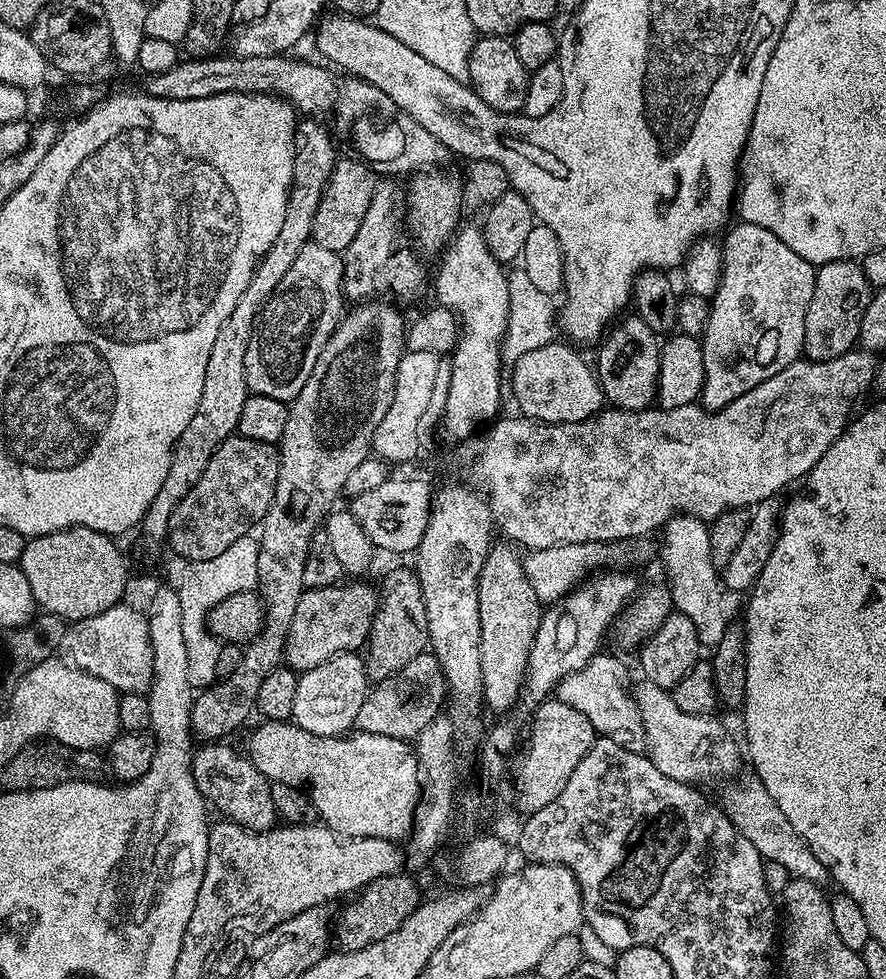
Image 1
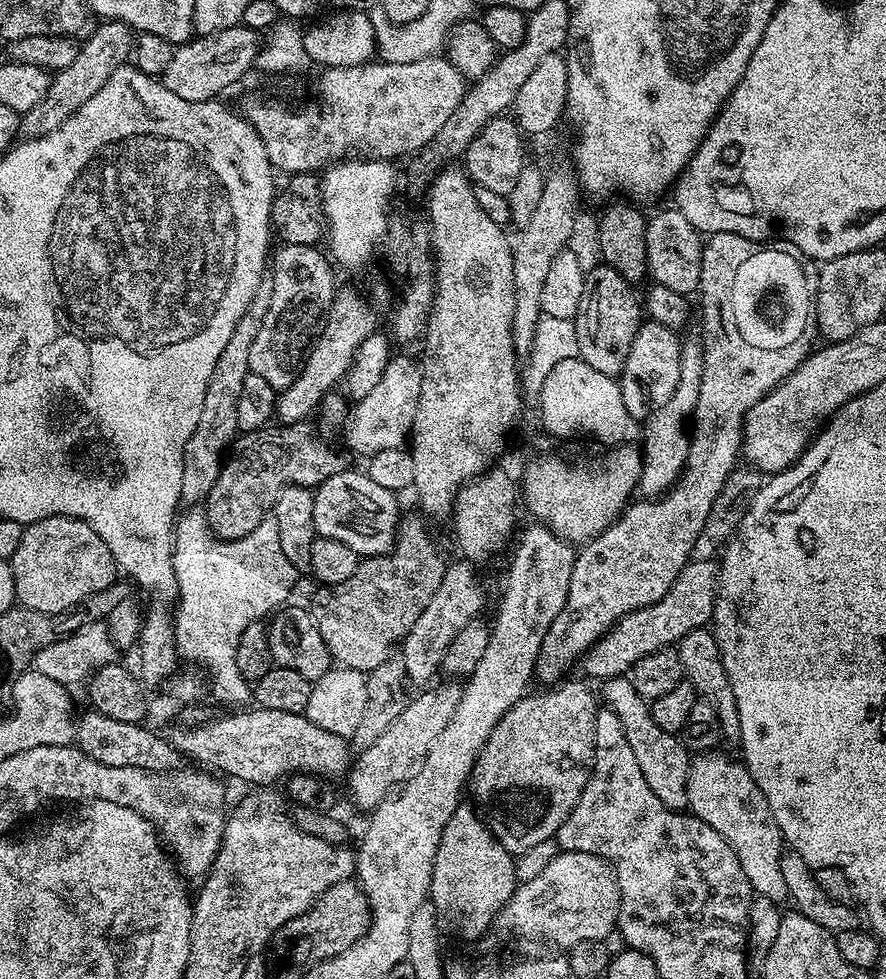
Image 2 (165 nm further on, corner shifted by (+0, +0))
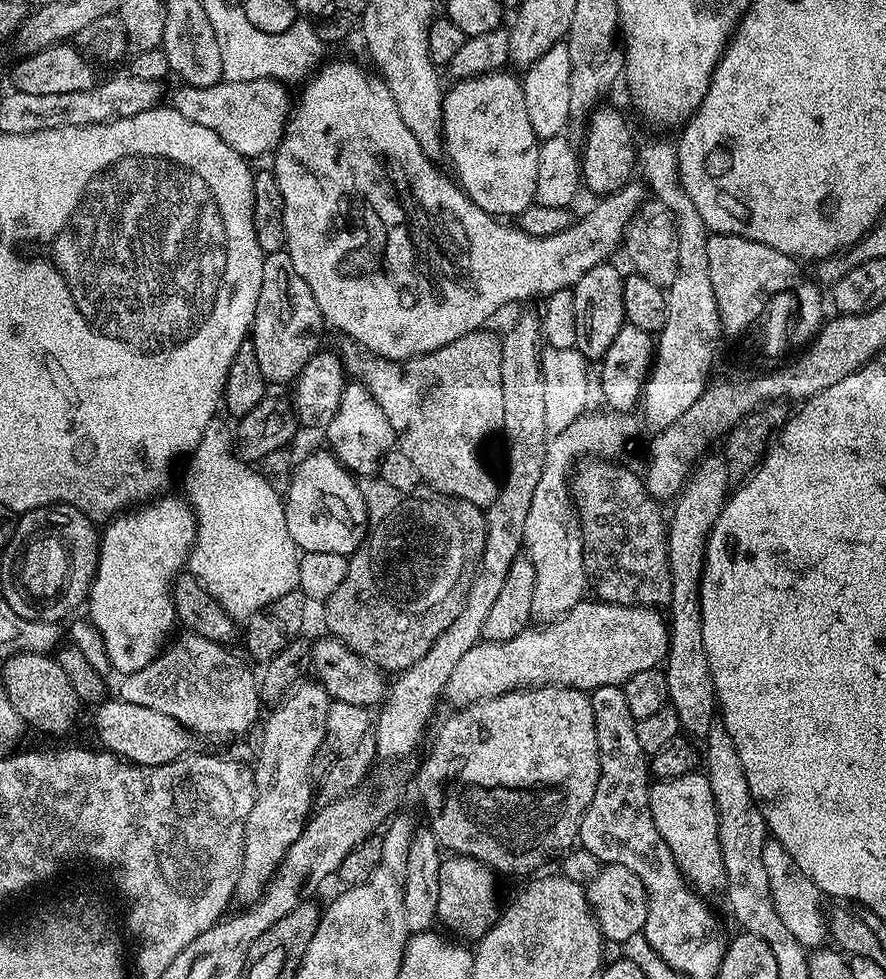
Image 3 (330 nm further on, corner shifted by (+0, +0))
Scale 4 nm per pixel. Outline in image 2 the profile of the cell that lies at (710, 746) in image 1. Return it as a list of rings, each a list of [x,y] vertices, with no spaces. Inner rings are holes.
[[[721,750],[702,752],[691,757],[686,778],[687,807],[706,826],[714,826],[734,850],[746,878],[756,896],[765,896],[777,902],[788,900],[786,881],[782,878],[780,858],[786,851],[784,835],[766,802],[766,794],[758,790],[758,782],[739,759],[731,760]]]

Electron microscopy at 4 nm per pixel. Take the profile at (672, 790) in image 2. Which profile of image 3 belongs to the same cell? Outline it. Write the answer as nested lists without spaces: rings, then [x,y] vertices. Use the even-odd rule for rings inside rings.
[[[697,770],[682,774],[678,778],[656,780],[649,787],[648,801],[654,826],[658,834],[662,834],[662,842],[666,842],[688,887],[701,897],[712,896],[715,892],[723,893],[728,879],[720,849],[718,810],[707,775]]]

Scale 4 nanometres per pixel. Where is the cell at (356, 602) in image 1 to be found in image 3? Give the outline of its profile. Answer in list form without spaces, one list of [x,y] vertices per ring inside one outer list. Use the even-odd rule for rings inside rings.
[[[379,475],[362,476],[358,480],[360,493],[364,499],[364,505],[368,511],[368,535],[365,536],[363,544],[348,557],[348,573],[346,578],[342,578],[342,586],[330,594],[330,598],[323,605],[324,620],[328,623],[327,631],[335,636],[337,640],[350,646],[368,663],[379,668],[388,674],[399,674],[406,671],[418,658],[422,658],[432,645],[434,631],[432,632],[432,616],[428,611],[436,608],[452,591],[456,588],[456,583],[460,580],[460,575],[464,572],[464,563],[468,560],[468,555],[472,552],[472,544],[483,545],[486,533],[486,512],[485,509],[474,506],[469,500],[455,500],[453,496],[443,496],[440,492],[431,490],[417,490],[415,492],[403,492],[396,487],[388,485],[385,480],[381,480]]]

